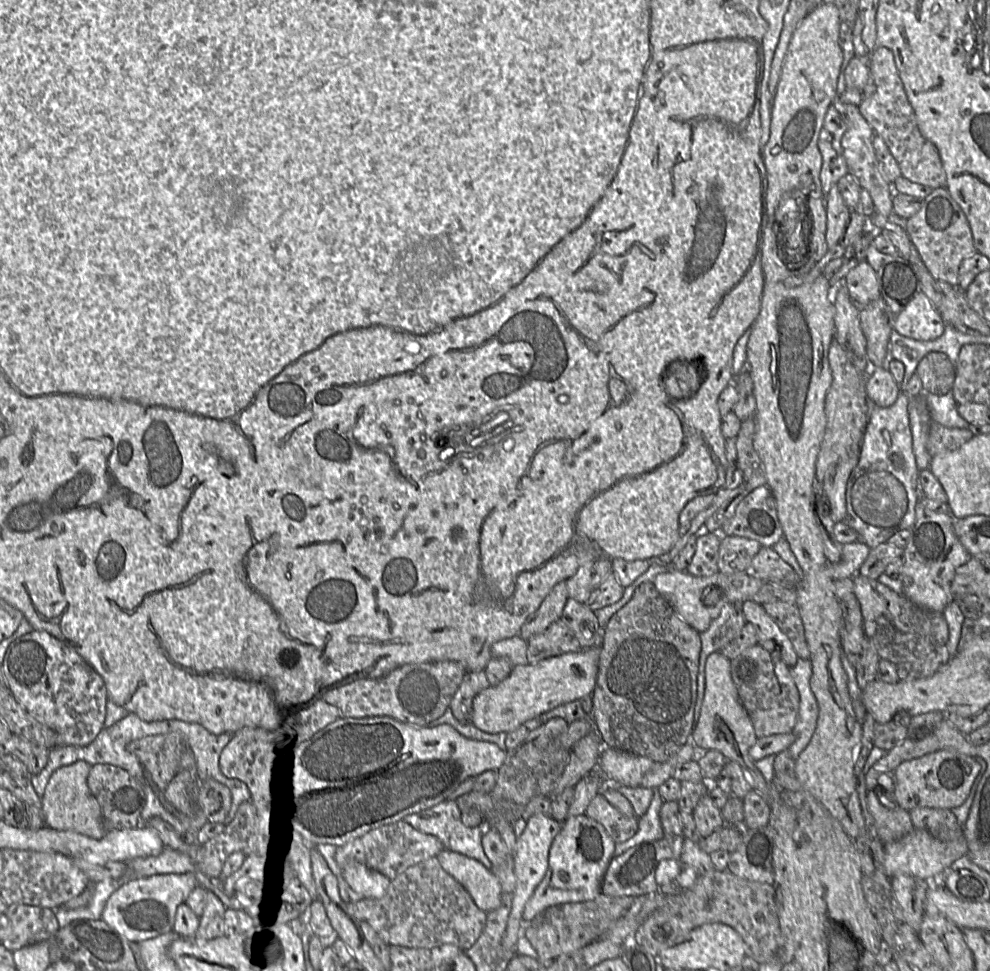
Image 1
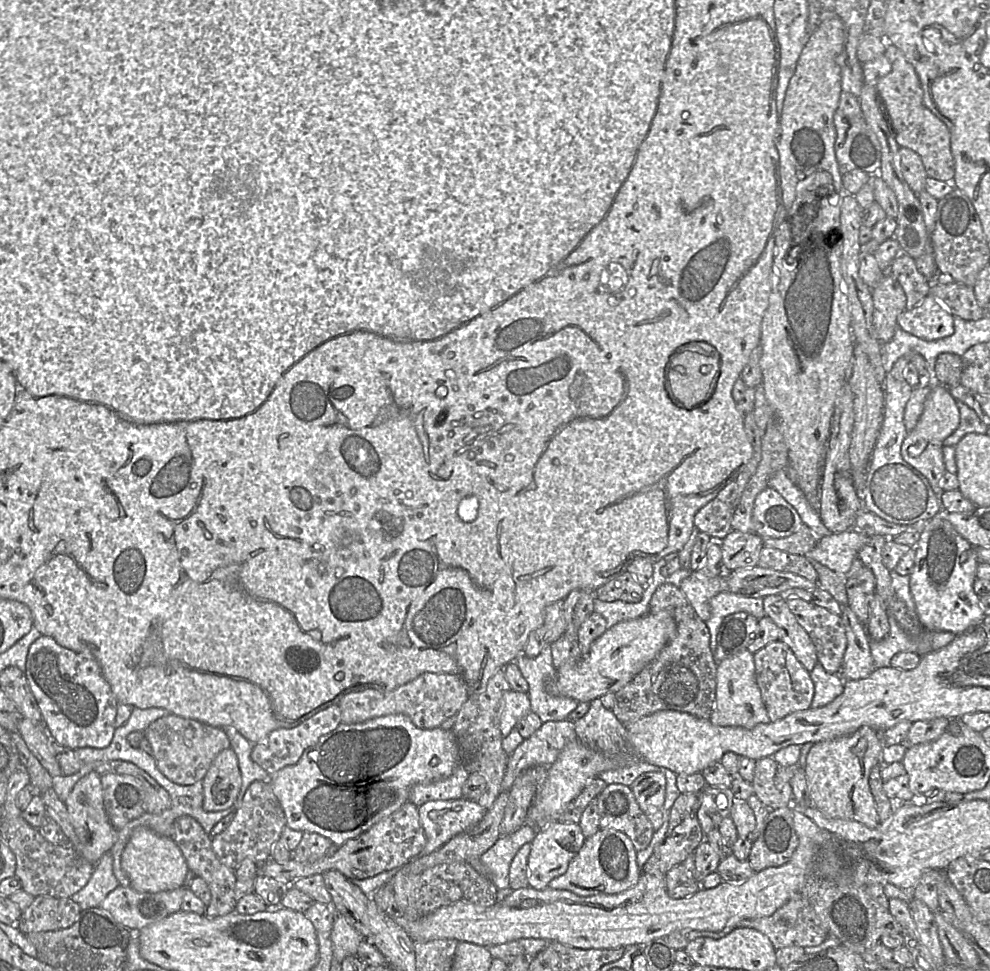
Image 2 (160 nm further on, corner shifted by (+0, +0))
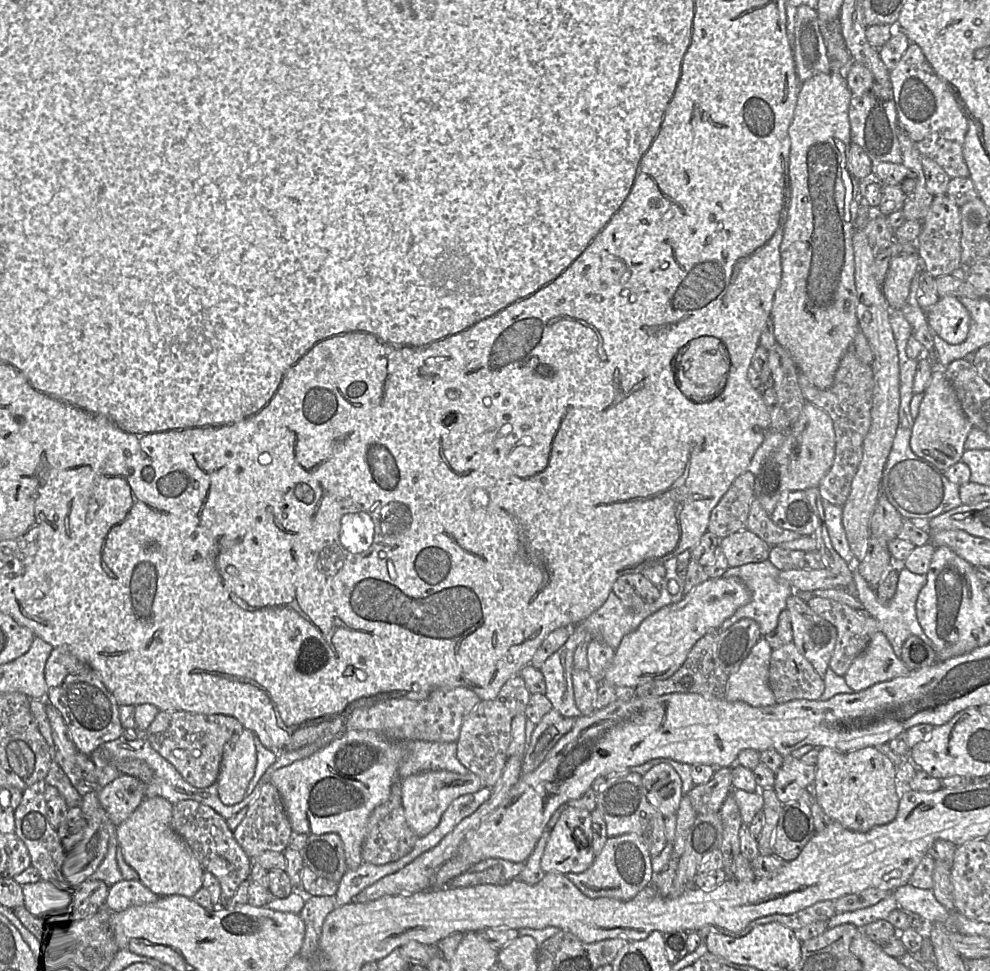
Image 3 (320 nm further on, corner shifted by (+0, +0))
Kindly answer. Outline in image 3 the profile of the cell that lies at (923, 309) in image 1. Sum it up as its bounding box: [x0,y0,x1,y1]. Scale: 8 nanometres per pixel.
[924,297,971,344]

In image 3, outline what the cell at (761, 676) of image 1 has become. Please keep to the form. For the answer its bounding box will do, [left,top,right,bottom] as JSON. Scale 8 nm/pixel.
[769,642,825,704]

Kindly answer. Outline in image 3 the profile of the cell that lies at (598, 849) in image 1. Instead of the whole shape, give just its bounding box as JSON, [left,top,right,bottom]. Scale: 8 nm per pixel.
[565,834,654,900]

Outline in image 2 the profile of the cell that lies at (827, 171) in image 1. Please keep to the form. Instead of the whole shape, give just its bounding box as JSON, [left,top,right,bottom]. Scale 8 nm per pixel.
[835,110,881,175]

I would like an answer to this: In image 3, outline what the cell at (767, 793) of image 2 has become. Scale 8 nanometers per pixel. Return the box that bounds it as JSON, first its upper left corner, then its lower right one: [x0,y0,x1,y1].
[773,756,815,803]

